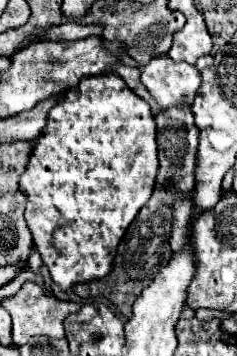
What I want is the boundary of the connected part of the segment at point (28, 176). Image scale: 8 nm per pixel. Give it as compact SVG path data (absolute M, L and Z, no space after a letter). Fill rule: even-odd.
M96 75L96 77L86 77L80 81L78 89L70 89L64 99L48 113L48 123L44 127L44 131L36 137L34 141L34 151L30 155L30 161L26 165L26 171L20 175L18 185L20 191L26 197L26 221L28 227L32 231L34 237L34 247L38 249L44 265L48 267L48 271L52 281L62 289L68 291L76 283L86 283L98 279L104 279L110 271L112 271L112 261L116 257L116 247L122 241L126 229L130 227L130 223L134 221L134 217L138 215L138 211L146 205L146 201L150 199L152 191L154 191L154 181L156 181L156 173L158 173L158 147L156 147L156 121L152 117L150 105L140 99L138 95L132 95L132 91L128 91L124 87L124 81L118 75Z

